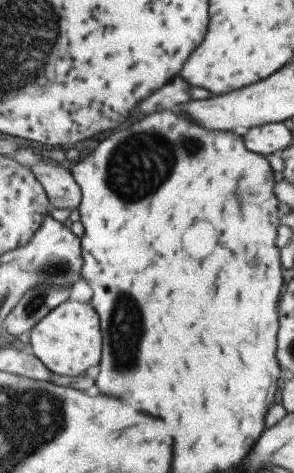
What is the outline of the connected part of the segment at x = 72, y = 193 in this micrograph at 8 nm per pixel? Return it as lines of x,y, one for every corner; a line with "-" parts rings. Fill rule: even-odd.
40,162
29,168
42,185
52,210
74,210
79,205
81,192
70,171
61,164

